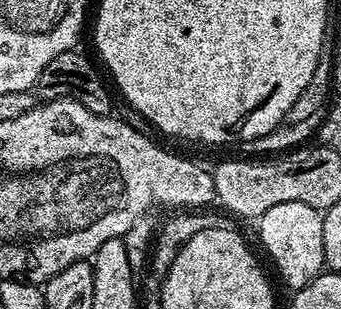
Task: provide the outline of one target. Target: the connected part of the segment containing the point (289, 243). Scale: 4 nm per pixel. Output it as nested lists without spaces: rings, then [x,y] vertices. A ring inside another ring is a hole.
[[[284,201],[280,205],[272,205],[257,220],[258,235],[262,238],[262,247],[270,254],[278,275],[290,286],[290,289],[307,287],[312,280],[324,271],[324,225],[322,212],[312,205],[304,205],[300,201]]]

